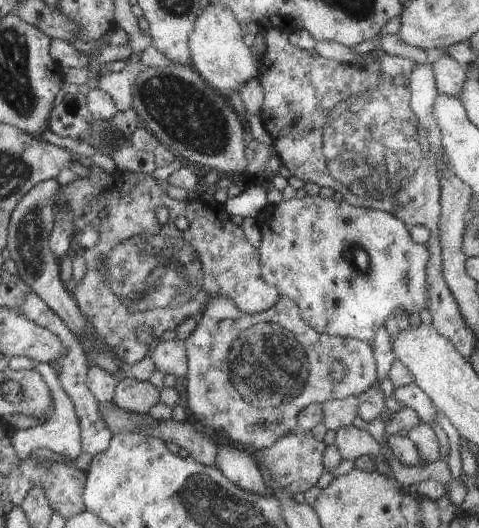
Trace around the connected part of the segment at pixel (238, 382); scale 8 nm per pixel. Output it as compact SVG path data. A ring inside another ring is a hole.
M216 296L206 304L196 329L185 340L188 374L186 400L192 416L219 435L240 444L241 448L263 450L273 446L280 437L301 431L298 414L311 405L358 397L377 381L376 364L372 345L358 338L339 338L318 334L300 317L298 306L285 297L280 297L275 306L260 314L242 314L230 298ZM342 362L346 376L342 382L330 380L330 366Z

